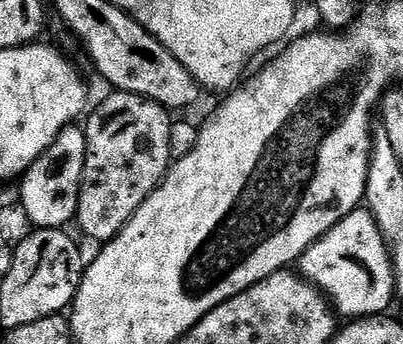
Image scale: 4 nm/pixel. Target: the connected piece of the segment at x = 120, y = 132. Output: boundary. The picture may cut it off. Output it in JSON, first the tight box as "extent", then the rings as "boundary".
{"extent":[76,91,171,242],"boundary":[[[114,91],[84,125],[89,153],[81,179],[76,223],[93,240],[108,242],[158,188],[171,167],[171,112],[145,96]]]}

